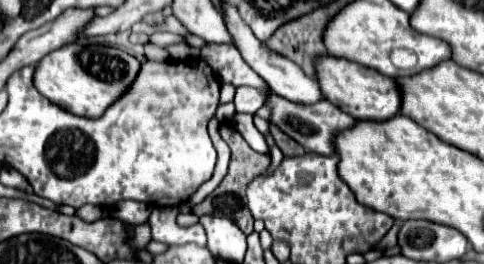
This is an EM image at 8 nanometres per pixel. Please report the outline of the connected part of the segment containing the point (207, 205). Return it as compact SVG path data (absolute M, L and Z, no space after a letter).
M222 123L220 125L220 135L222 139L228 143L228 147L232 149L232 161L230 161L230 167L228 167L228 173L224 177L224 181L200 203L200 205L194 205L192 207L192 213L202 217L202 215L218 215L218 217L228 217L232 219L240 229L242 233L250 235L254 229L252 229L252 223L254 223L254 217L246 205L246 187L252 179L256 179L258 175L262 175L268 165L270 165L270 157L268 155L260 155L256 151L250 149L250 145L242 139L242 135L230 125L230 123Z

